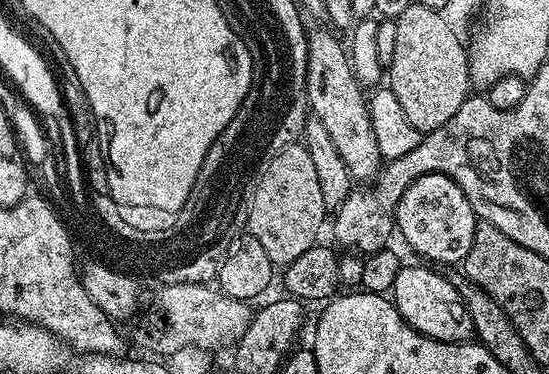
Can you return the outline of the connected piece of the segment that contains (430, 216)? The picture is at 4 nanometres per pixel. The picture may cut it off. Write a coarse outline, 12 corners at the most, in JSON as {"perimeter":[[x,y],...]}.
{"perimeter":[[447,175],[412,181],[397,234],[431,264],[461,264],[476,222]]}

